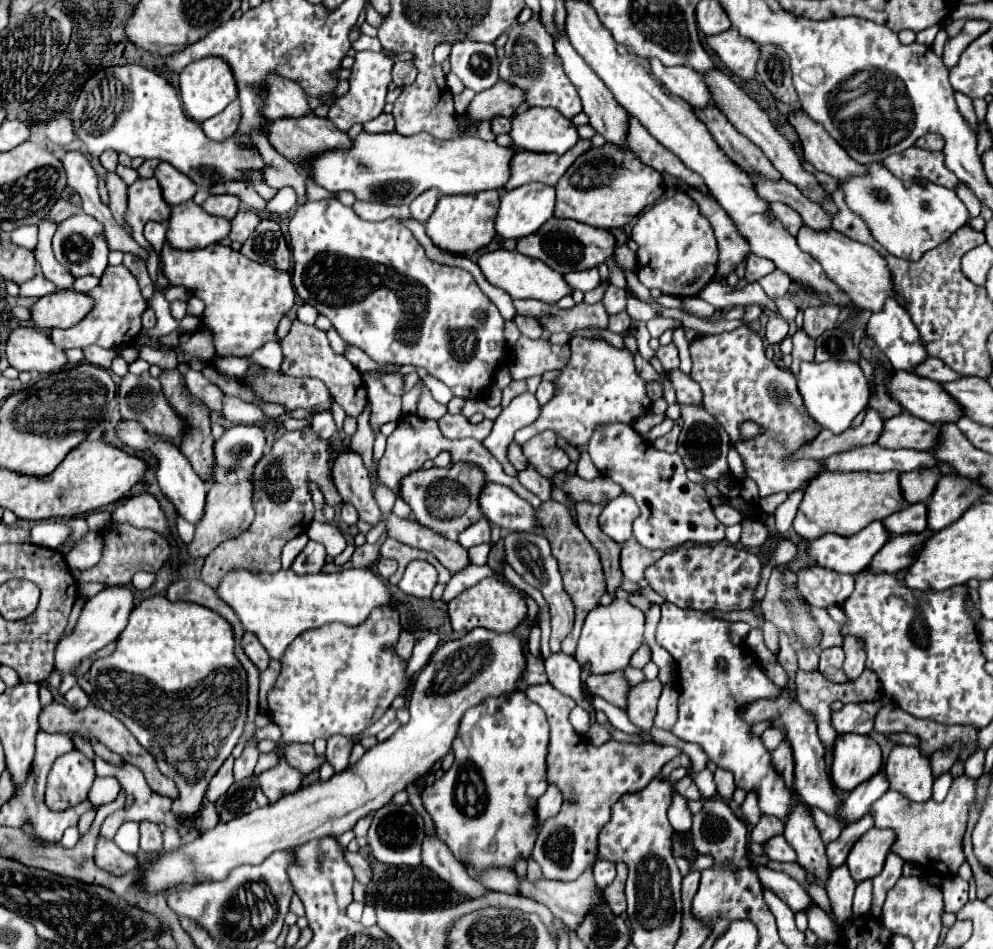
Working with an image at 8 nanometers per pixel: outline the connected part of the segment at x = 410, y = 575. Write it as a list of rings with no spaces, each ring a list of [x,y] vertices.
[[[411,561],[399,581],[399,589],[407,595],[429,599],[433,587],[437,585],[437,569],[427,561]]]

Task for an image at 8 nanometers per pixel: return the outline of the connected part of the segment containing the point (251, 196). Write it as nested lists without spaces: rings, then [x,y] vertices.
[[[243,181],[221,183],[217,187],[211,187],[209,193],[213,193],[213,195],[223,195],[223,193],[237,195],[241,199],[241,203],[245,203],[249,209],[255,209],[255,211],[263,211],[267,205],[267,201],[261,199],[261,195],[249,183],[243,183]]]

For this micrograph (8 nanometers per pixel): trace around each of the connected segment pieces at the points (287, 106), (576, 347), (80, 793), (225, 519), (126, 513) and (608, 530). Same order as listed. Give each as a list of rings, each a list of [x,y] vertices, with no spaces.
[[[269,75],[269,79],[265,79],[265,117],[301,117],[309,111],[305,91],[295,81],[281,79],[279,75]]]
[[[579,335],[573,337],[569,345],[571,345],[571,359],[561,369],[561,377],[555,381],[557,395],[541,407],[541,415],[531,425],[523,427],[521,431],[516,431],[515,443],[523,445],[537,433],[541,433],[545,429],[553,429],[557,435],[567,439],[571,445],[581,447],[589,441],[589,437],[597,425],[601,425],[601,423],[633,423],[639,415],[643,415],[645,411],[651,409],[651,399],[647,395],[647,381],[637,373],[631,351],[617,349],[617,347],[609,345],[607,341],[591,341],[591,339],[585,339]]]
[[[73,749],[57,757],[47,779],[47,807],[53,811],[65,811],[67,807],[85,801],[93,785],[93,779],[93,761],[87,759],[81,751]]]
[[[249,477],[243,479],[243,481],[239,481],[237,485],[215,483],[215,485],[209,489],[209,493],[207,493],[205,515],[201,517],[201,523],[195,525],[195,537],[193,537],[195,541],[191,541],[191,543],[187,545],[189,557],[193,557],[193,559],[203,557],[203,559],[205,559],[219,543],[241,535],[241,533],[249,527],[249,523],[253,521],[253,517],[255,517],[251,497],[253,497],[253,483],[251,483]]]
[[[141,493],[125,499],[113,511],[113,523],[129,523],[137,529],[153,529],[161,535],[169,535],[165,513],[161,511],[157,499],[149,493]]]
[[[621,493],[619,497],[611,499],[607,509],[603,509],[603,513],[599,515],[599,527],[617,543],[625,543],[633,535],[631,525],[637,519],[637,515],[639,515],[637,501],[631,495]]]

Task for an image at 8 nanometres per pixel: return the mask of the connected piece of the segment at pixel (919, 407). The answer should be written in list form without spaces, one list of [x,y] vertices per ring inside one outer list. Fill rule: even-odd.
[[[897,371],[887,387],[889,395],[893,395],[893,399],[897,399],[911,415],[929,423],[957,423],[957,419],[965,415],[963,407],[943,389],[941,383],[915,373]]]

